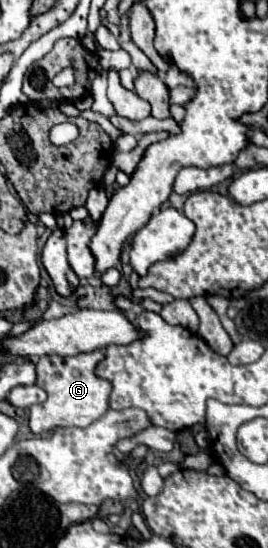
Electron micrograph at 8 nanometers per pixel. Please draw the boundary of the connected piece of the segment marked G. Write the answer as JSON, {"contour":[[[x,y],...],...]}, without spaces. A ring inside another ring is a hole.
{"contour":[[[105,351],[79,353],[75,357],[59,357],[47,355],[39,357],[35,363],[37,385],[47,391],[47,401],[41,405],[33,405],[29,409],[29,427],[35,435],[51,431],[55,427],[87,427],[109,409],[109,393],[111,383],[95,375],[95,367],[105,359]]]}

